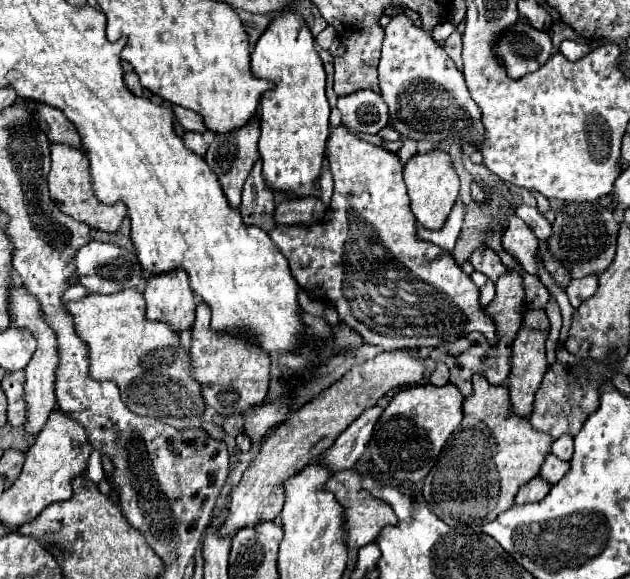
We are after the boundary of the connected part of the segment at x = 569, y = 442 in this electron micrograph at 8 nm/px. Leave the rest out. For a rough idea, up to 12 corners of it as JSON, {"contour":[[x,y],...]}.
{"contour":[[561,436],[551,452],[559,460],[571,460],[573,436]]}

